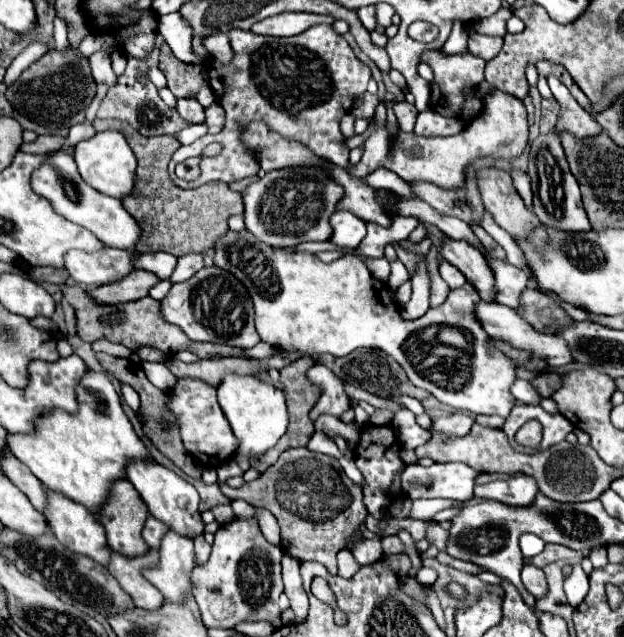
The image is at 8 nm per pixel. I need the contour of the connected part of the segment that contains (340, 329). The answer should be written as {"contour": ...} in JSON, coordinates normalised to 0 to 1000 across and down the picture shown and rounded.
{"contour":[[[652,339],[630,342],[627,358],[611,358],[598,349],[588,349],[588,370],[569,389],[569,399],[553,399],[530,414],[521,414],[492,396],[473,399],[473,396],[457,396],[438,386],[418,383],[396,361],[383,367],[367,361],[361,374],[351,377],[345,386],[345,418],[364,427],[373,427],[373,433],[380,433],[399,452],[399,462],[405,465],[405,477],[409,477],[412,521],[421,537],[431,537],[447,549],[482,553],[486,559],[518,556],[518,553],[530,559],[553,559],[572,546],[607,546],[607,549],[617,549],[627,562],[633,562],[643,571],[643,578],[652,584],[655,597],[668,609],[684,612],[704,631],[755,650],[796,650],[803,656],[813,656],[825,637],[819,606],[829,597],[829,568],[809,559],[768,509],[761,496],[761,477],[771,474],[771,468],[764,465],[764,455],[755,446],[745,446],[736,455],[726,455],[713,471],[713,477],[700,484],[688,484],[668,502],[649,502],[639,493],[636,477],[623,471],[623,452],[611,446],[585,414],[585,408],[591,405],[611,405],[623,380],[639,380],[652,374],[668,352],[671,352],[668,342],[652,342]]]}

